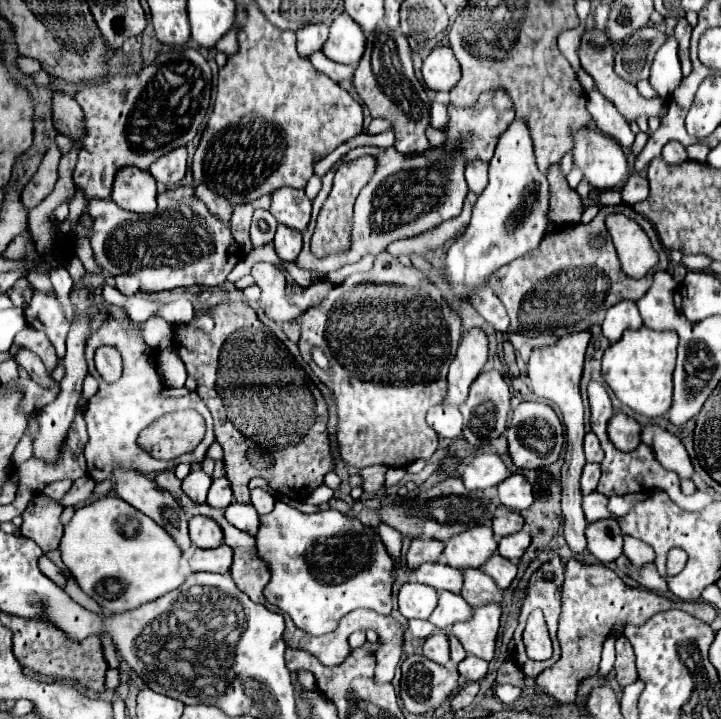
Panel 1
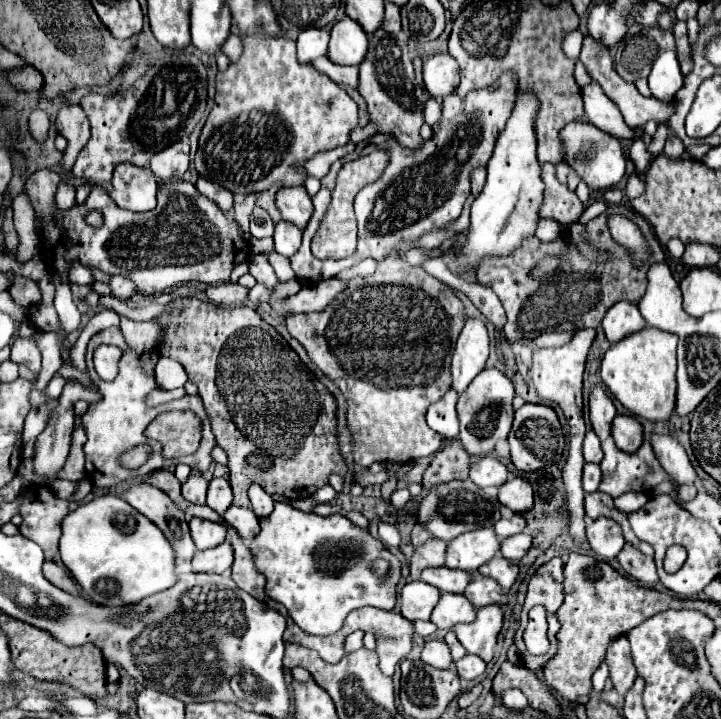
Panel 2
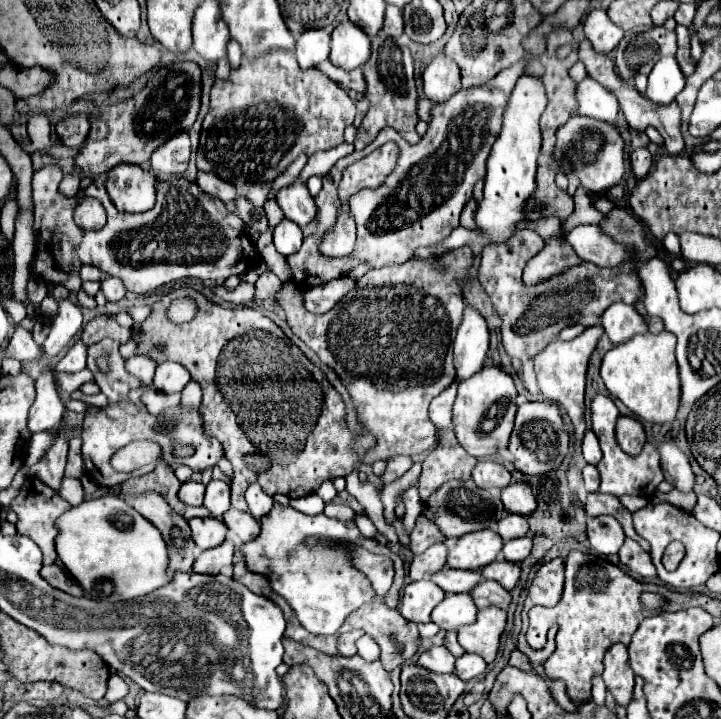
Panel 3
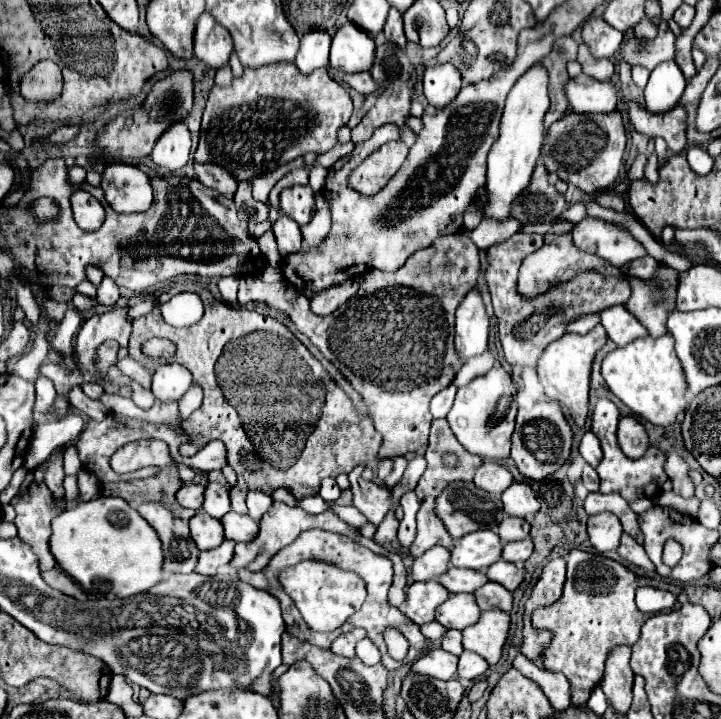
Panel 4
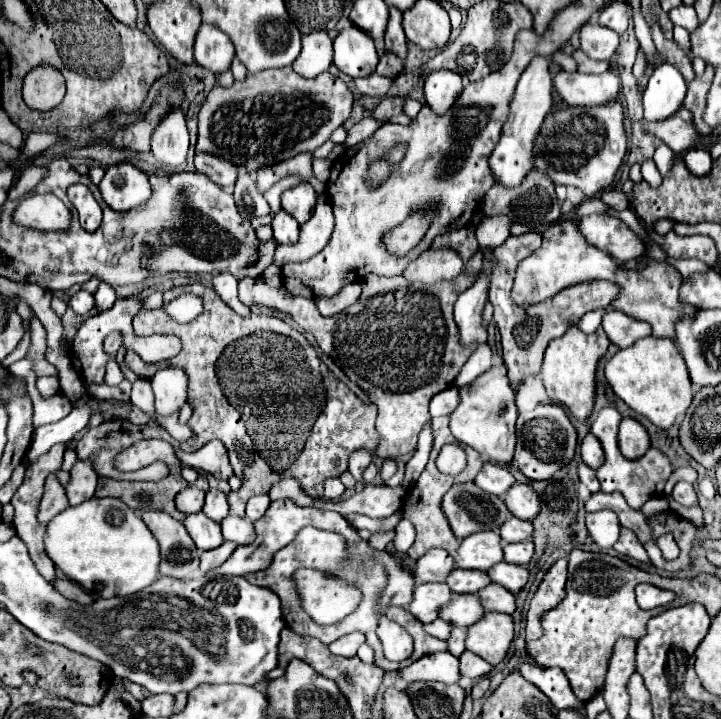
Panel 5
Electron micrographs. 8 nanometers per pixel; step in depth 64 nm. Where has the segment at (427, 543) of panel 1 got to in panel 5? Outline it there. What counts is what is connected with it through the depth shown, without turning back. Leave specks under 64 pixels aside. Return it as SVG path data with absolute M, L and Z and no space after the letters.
M444 550L426 552L420 560L416 560L414 578L418 582L444 582L444 578L452 572L454 558Z

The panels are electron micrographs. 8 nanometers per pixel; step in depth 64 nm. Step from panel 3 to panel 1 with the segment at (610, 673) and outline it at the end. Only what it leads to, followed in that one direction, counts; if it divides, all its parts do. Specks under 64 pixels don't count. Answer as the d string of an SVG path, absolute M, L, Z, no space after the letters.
M620 636L616 642L616 664L614 664L616 680L622 688L638 679L636 664L634 664L634 650L628 644L626 636Z

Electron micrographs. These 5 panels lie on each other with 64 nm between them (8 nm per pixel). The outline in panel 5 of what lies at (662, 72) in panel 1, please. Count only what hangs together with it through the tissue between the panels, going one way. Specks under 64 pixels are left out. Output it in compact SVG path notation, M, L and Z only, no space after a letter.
M664 62L654 68L644 90L644 118L666 120L682 106L686 96L686 82L676 66Z

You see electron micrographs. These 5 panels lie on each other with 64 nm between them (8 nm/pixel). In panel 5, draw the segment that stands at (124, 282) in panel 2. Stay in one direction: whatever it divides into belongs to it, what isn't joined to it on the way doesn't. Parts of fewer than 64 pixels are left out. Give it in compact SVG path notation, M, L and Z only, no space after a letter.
M100 282L98 290L96 290L96 294L94 294L94 300L96 300L96 308L98 308L98 310L108 310L108 308L112 308L112 304L118 300L118 296L116 296L116 290L114 290L110 284L102 284L102 282Z

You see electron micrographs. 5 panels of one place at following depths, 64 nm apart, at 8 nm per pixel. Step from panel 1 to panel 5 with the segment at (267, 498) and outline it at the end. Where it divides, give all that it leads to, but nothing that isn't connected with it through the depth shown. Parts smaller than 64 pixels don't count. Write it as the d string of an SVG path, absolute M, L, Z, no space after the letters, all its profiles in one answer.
M266 494L252 496L252 498L248 500L248 504L246 504L246 518L252 520L252 522L260 520L260 518L264 516L264 512L268 510L268 506L270 506L270 498L268 498Z

